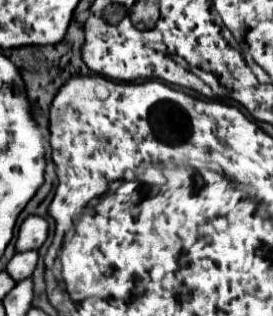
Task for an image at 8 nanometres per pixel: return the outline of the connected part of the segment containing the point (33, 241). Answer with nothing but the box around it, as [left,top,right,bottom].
[16,216,48,252]

